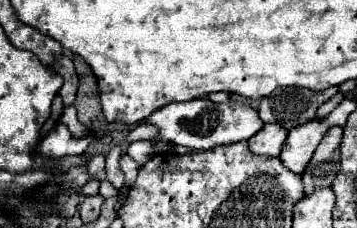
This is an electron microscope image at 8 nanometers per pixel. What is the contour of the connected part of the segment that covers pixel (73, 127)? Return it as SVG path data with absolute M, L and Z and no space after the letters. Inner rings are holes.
M74 106L64 108L60 122L67 126L71 135L76 138L87 137L90 131L84 129L78 121L77 111Z

